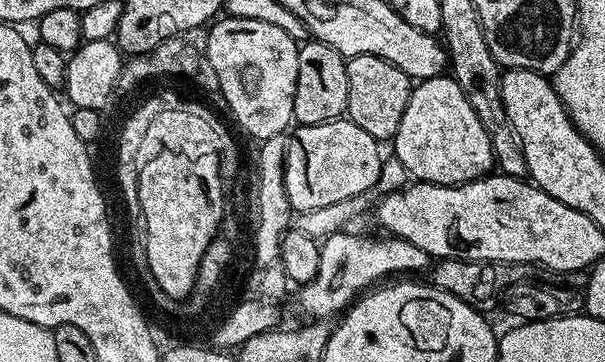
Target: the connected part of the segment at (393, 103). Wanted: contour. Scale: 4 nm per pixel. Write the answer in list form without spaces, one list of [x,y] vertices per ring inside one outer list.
[[[353,56],[347,59],[347,75],[349,100],[346,117],[357,124],[357,128],[365,128],[365,132],[376,140],[394,139],[401,116],[405,116],[405,108],[409,104],[413,79],[389,60],[381,60],[377,56]]]

